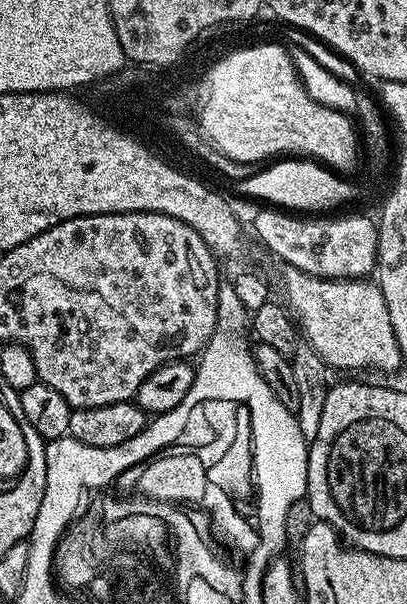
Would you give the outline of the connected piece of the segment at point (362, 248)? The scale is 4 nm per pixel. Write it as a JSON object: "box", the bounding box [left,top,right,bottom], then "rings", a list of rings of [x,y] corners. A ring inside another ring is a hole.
{"box":[253,206,377,280],"rings":[[[273,206],[262,208],[262,212],[253,220],[253,228],[257,231],[258,238],[265,243],[266,250],[274,252],[282,260],[280,262],[282,265],[298,268],[324,280],[360,280],[368,277],[376,269],[377,225],[372,219],[368,220],[365,216],[333,214],[328,217],[330,220],[317,220],[321,218],[302,218],[300,215],[290,214]]]}

